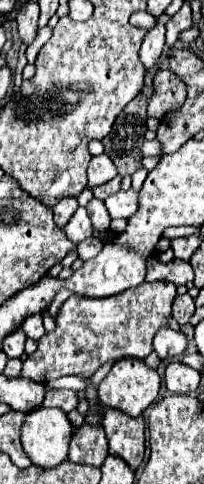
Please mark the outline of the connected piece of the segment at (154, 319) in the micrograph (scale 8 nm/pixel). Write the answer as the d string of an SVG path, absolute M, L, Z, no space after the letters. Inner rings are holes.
M143 281L135 289L127 289L113 297L83 297L71 295L57 311L55 331L39 339L35 357L27 357L21 367L23 379L51 381L65 375L91 377L103 363L123 357L145 359L153 351L153 337L161 327L167 327L171 303L177 291L173 283Z

